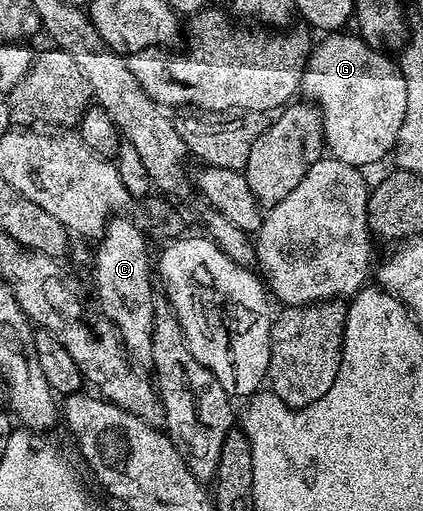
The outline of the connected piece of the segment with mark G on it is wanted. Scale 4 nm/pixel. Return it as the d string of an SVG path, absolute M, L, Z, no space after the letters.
M348 32L331 33L313 47L300 90L318 107L331 157L366 168L395 147L406 114L406 83L393 57L367 45L359 35L344 33Z

